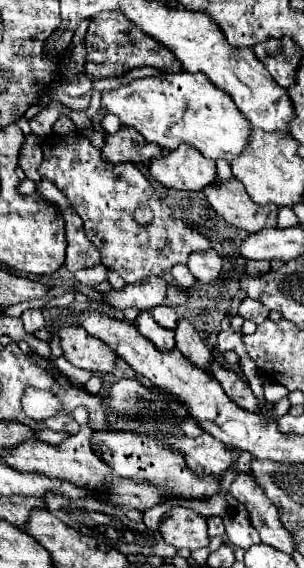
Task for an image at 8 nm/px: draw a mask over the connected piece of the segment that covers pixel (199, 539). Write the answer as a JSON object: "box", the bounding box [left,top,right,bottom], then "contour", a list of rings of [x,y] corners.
{"box":[159,507,209,551],"contour":[[[175,507],[169,513],[165,513],[161,519],[159,531],[161,531],[165,543],[169,543],[177,549],[187,547],[187,549],[195,551],[199,547],[209,545],[207,519],[185,507]]]}

